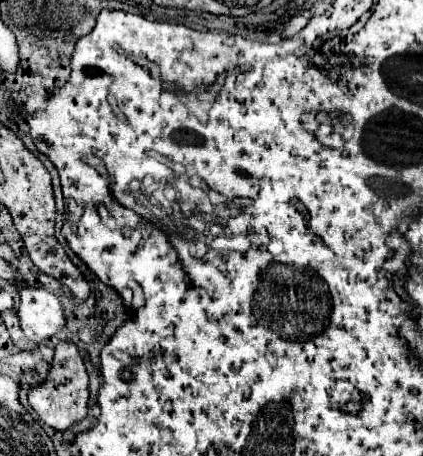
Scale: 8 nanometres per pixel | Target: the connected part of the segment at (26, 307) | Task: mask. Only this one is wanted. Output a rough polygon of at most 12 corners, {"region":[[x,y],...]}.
{"region":[[23,287],[17,317],[41,343],[65,325],[51,291]]}

